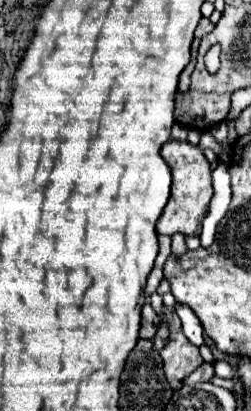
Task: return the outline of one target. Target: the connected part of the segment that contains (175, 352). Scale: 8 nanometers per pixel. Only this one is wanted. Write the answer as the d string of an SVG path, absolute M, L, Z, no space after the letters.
M164 307L162 315L166 317L168 329L170 329L168 341L160 351L160 355L164 359L164 373L166 373L172 389L180 389L182 379L188 377L194 369L198 369L204 363L204 359L200 357L198 347L192 345L186 339L186 335L182 333L182 325L180 325L176 311L170 311Z

